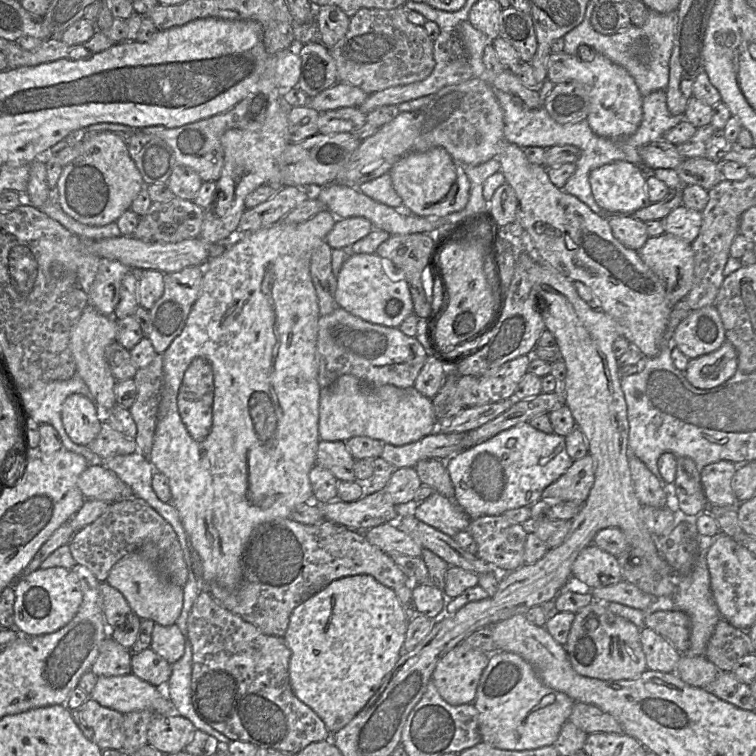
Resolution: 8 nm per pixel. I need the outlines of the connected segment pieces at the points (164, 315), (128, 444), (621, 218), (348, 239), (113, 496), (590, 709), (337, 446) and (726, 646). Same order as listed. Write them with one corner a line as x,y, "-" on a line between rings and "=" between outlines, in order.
188,266
178,272
164,274
164,292
149,310
151,327
146,336
157,354
163,354
185,326
189,312
199,297
203,274
204,266
=
102,420
97,437
88,448
102,460
116,455
128,455
138,450
135,439
114,430
106,420
=
610,215
607,218
612,233
625,247
639,251
647,242
647,225
631,215
=
363,217
341,218
335,221
325,242
332,249
349,249
349,247
368,235
374,229
372,223
=
89,465
79,476
78,486
85,499
114,503
134,497
131,488
102,465
=
576,702
568,721
586,734
595,732
624,734
614,717
591,704
=
323,441
318,443
316,464
329,470
337,480
356,481
355,459
343,441
=
721,619
707,644
705,657
720,671
731,673
743,657
755,653
747,631
733,627

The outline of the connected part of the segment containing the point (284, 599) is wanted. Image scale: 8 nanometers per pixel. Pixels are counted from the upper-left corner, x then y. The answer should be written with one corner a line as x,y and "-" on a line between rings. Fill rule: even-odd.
281,518
258,525
244,544
241,566
243,576
235,590
226,590
217,585
208,585
205,590
223,608
252,624
263,634
277,637
285,635
293,610
334,580
354,575
371,575
378,582
392,589
410,583
390,555
369,543
364,533
328,520
316,525
305,525
289,518

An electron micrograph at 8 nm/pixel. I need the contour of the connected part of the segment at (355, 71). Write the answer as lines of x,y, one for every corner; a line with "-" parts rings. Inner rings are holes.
404,6
391,9
360,9
350,19
346,35
329,49
333,57
338,82
348,83
359,87
368,95
393,86
406,85
427,78
434,66
433,45
423,26
417,26
408,21

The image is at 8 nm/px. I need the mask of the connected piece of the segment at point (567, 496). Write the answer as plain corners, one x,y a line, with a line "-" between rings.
590,454
575,460
568,470
547,486
541,499
561,500
583,505
595,481
594,461

